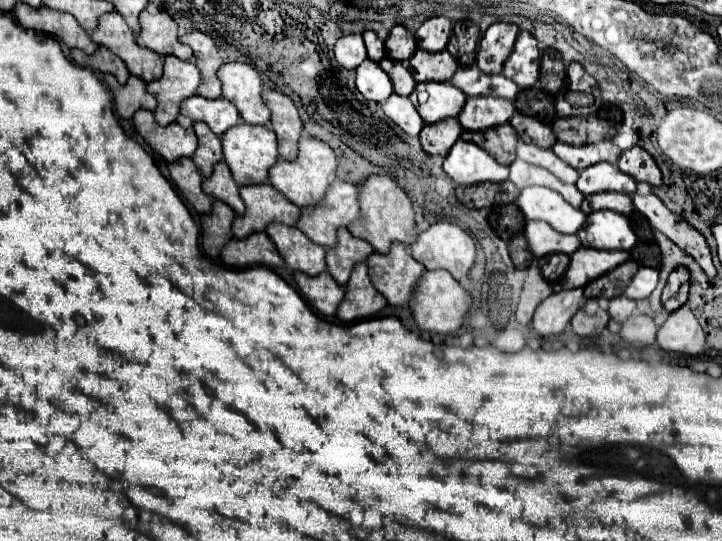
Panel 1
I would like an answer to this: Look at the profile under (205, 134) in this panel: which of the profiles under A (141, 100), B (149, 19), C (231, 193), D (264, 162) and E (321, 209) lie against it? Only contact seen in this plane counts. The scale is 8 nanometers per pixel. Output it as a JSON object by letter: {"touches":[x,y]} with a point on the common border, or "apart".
{"A":"apart","B":"apart","C":{"touches":[212,169]},"D":{"touches":[221,148]},"E":"apart"}

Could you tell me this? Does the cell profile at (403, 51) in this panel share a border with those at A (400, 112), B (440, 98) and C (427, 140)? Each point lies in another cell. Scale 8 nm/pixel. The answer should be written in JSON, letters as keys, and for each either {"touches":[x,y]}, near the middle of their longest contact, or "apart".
{"A":"apart","B":"apart","C":"apart"}

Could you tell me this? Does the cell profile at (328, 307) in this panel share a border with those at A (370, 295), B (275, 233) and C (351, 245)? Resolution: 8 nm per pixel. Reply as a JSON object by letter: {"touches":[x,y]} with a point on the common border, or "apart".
{"A":{"touches":[339,302]},"B":{"touches":[308,273]},"C":{"touches":[334,278]}}

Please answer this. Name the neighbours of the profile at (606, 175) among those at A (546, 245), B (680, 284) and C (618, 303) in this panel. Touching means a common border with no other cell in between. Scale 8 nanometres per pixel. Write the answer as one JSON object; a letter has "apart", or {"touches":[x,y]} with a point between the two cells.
{"A":"apart","B":"apart","C":"apart"}

